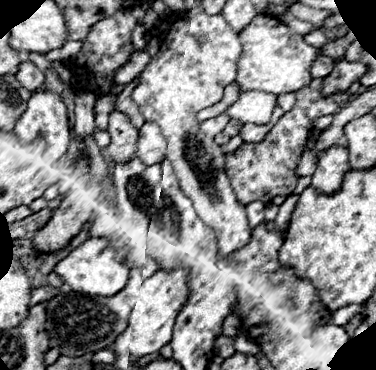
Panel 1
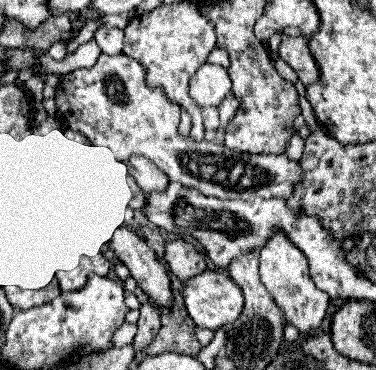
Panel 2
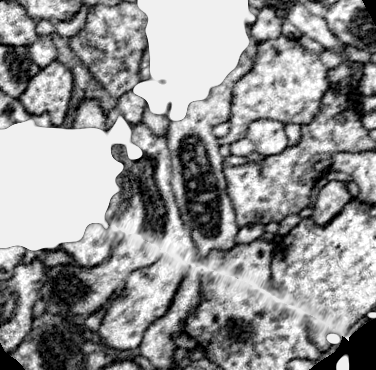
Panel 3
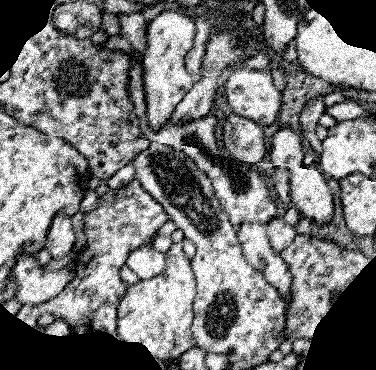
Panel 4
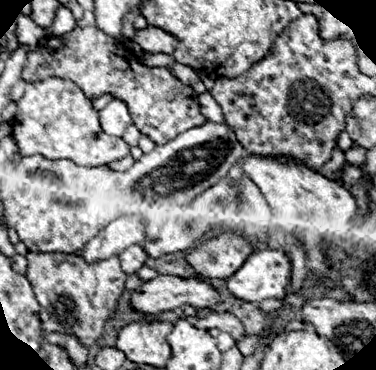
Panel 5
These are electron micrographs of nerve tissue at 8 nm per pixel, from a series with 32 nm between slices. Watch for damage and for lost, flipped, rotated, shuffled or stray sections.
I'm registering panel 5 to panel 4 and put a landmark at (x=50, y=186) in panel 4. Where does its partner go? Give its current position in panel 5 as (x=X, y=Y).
(x=210, y=40)

